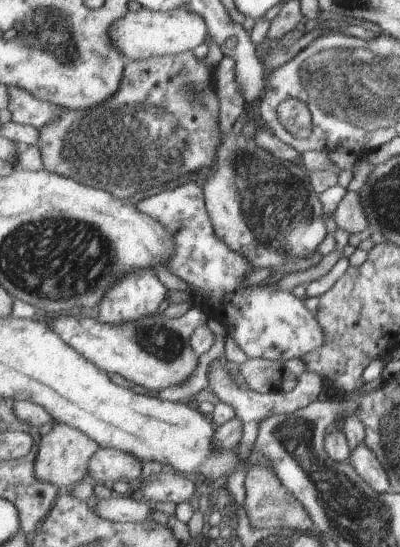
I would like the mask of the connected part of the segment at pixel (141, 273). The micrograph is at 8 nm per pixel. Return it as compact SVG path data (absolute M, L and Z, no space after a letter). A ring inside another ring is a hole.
M151 268L131 270L125 276L121 276L121 280L117 280L117 284L105 294L105 298L101 300L95 314L101 322L113 324L113 326L121 326L121 324L127 324L127 322L134 323L141 318L155 314L161 308L161 304L167 300L168 294L169 290L165 288L165 284L157 278Z

